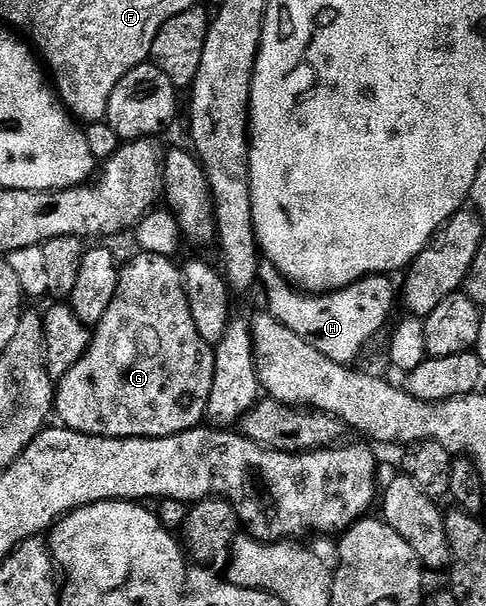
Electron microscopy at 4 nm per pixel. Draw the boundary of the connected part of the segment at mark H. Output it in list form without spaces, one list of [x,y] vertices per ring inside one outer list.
[[[262,263],[260,287],[265,287],[265,304],[268,315],[273,316],[287,330],[299,334],[303,342],[311,342],[319,354],[346,366],[361,356],[361,351],[380,334],[393,312],[393,299],[399,292],[393,289],[388,275],[365,276],[351,286],[328,294],[302,294],[281,275],[275,265]]]

